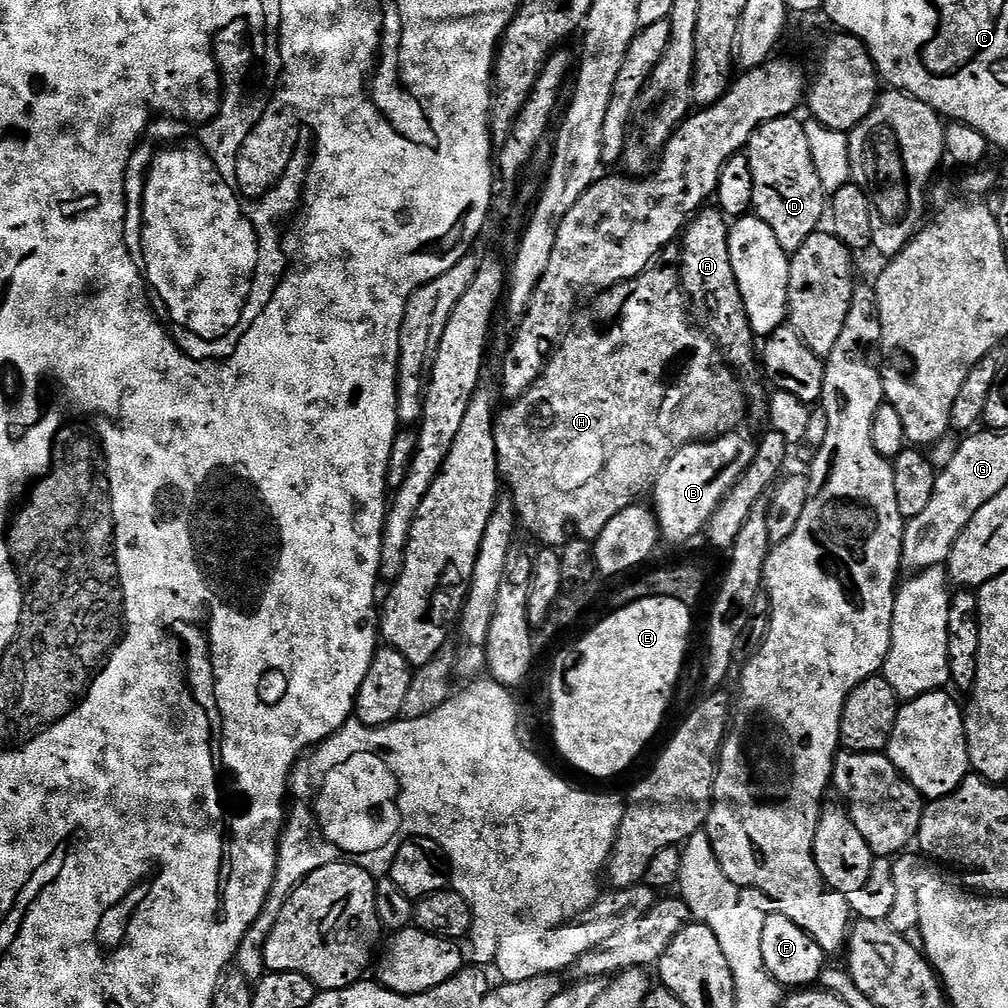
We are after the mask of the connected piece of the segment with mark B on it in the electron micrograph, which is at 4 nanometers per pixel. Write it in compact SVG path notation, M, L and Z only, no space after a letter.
M729 434L707 442L697 442L676 452L664 468L654 489L654 510L660 522L660 532L665 541L672 544L688 544L703 533L712 522L720 504L731 495L733 488L748 472L756 457L756 444L741 434Z

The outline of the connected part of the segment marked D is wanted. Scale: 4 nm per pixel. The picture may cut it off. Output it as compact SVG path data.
M795 115L774 118L760 125L760 129L750 138L746 155L750 162L750 170L754 174L754 198L752 207L754 215L770 230L774 230L774 238L778 238L778 246L789 254L798 251L802 242L810 238L821 227L820 219L826 216L826 193L822 181L818 178L818 170L814 170L814 158L810 158L810 142L806 142L806 130L803 123Z

